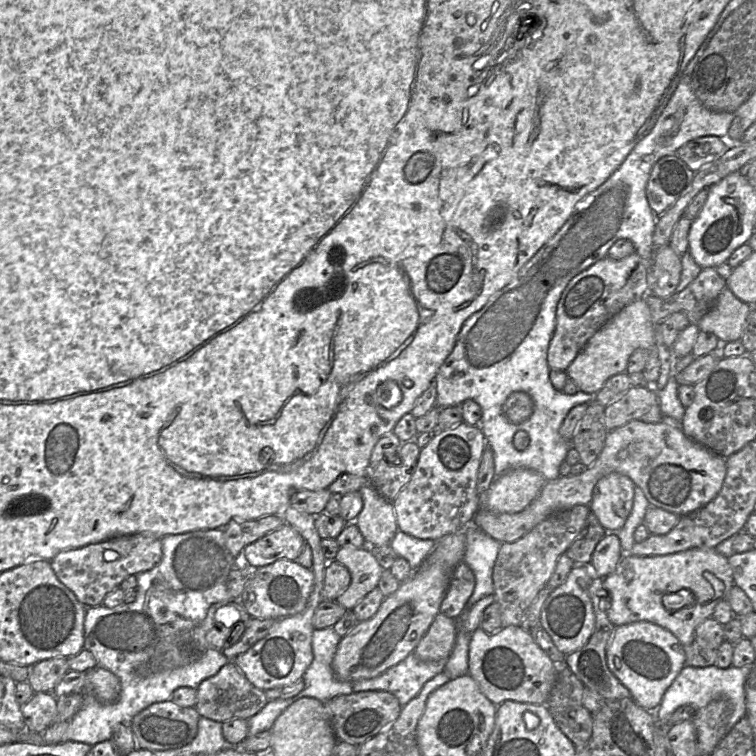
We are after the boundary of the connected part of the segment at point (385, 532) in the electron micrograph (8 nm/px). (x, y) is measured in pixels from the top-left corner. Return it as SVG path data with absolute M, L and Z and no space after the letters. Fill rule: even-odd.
M370 484L359 490L363 508L355 523L369 546L389 545L398 525L392 501L382 497Z

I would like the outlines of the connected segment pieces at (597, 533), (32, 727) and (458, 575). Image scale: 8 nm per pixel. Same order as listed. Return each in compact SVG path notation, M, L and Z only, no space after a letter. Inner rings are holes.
M590 513L586 523L569 546L566 554L574 561L575 565L589 565L597 544L606 535L607 531L603 528L594 513Z
M34 693L21 705L25 728L30 733L42 734L57 719L56 697L51 693Z
M465 561L454 569L450 583L440 605L440 612L452 619L458 619L467 607L475 587L475 576Z

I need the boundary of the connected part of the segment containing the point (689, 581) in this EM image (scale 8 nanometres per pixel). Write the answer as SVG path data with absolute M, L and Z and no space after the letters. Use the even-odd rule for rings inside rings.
M694 548L657 556L635 556L622 550L622 555L614 572L603 579L611 599L610 622L615 627L638 621L656 624L670 631L685 648L696 637L698 625L712 617L716 605L727 600L734 586L729 560L715 548ZM681 589L689 590L684 593L694 597L693 604L678 611L668 611L663 605L663 596Z

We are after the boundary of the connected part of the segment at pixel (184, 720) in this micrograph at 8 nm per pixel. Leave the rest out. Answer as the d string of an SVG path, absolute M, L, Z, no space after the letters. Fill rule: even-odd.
M171 700L150 705L139 712L131 721L130 727L137 746L150 751L165 751L186 746L197 735L200 715L195 707L182 707Z

